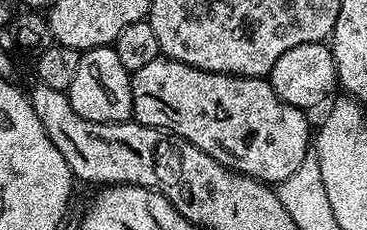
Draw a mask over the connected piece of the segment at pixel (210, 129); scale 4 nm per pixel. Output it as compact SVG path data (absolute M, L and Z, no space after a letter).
M163 56L150 60L150 64L132 74L132 118L135 121L185 138L224 166L257 178L259 182L279 184L300 167L302 160L306 160L314 138L313 127L308 127L308 117L294 104L286 104L286 100L274 92L267 77L243 78L233 74L202 72L198 68L190 68L190 64Z

